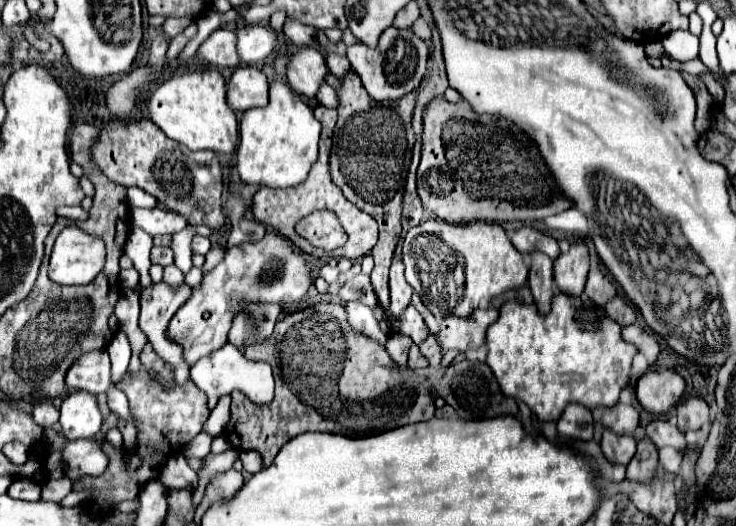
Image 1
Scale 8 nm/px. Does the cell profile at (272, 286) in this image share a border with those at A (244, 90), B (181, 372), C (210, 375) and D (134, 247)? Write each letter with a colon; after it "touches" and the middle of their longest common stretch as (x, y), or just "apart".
A: apart
B: touches (168, 326)
C: touches (208, 353)
D: apart

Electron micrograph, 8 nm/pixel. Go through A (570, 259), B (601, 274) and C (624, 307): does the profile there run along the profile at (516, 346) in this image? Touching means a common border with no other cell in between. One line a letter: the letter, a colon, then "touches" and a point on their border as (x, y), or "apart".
A: touches (568, 293)
B: touches (592, 300)
C: touches (612, 317)

